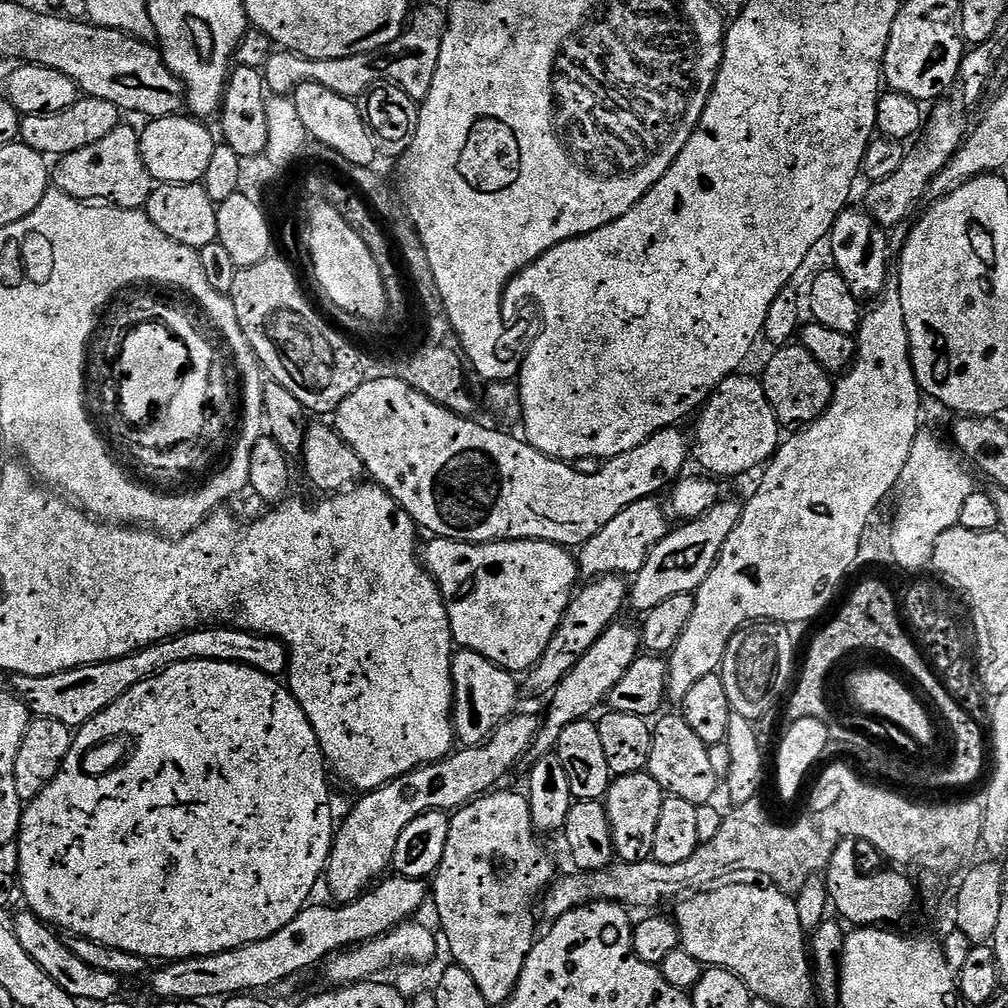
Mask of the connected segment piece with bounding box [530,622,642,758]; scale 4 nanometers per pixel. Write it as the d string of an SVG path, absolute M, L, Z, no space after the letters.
M623 622L610 625L602 634L602 638L598 638L598 642L594 642L594 646L590 646L586 654L582 654L574 670L570 670L570 674L566 674L566 678L562 678L560 685L551 692L547 701L548 713L543 713L540 732L530 749L531 755L536 758L549 755L555 749L558 738L562 738L562 730L566 726L589 719L593 715L591 712L607 701L610 690L618 686L622 674L630 670L630 666L641 652L642 636L637 629L635 632L630 625Z

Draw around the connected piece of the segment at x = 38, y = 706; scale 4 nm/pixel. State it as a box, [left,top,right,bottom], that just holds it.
[7,626,288,730]

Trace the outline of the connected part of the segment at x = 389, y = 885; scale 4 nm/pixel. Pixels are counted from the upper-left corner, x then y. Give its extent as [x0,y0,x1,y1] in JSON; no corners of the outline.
[151,875,430,1000]

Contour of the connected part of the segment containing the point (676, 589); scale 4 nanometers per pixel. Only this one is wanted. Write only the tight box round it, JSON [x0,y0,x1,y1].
[630,499,741,614]

